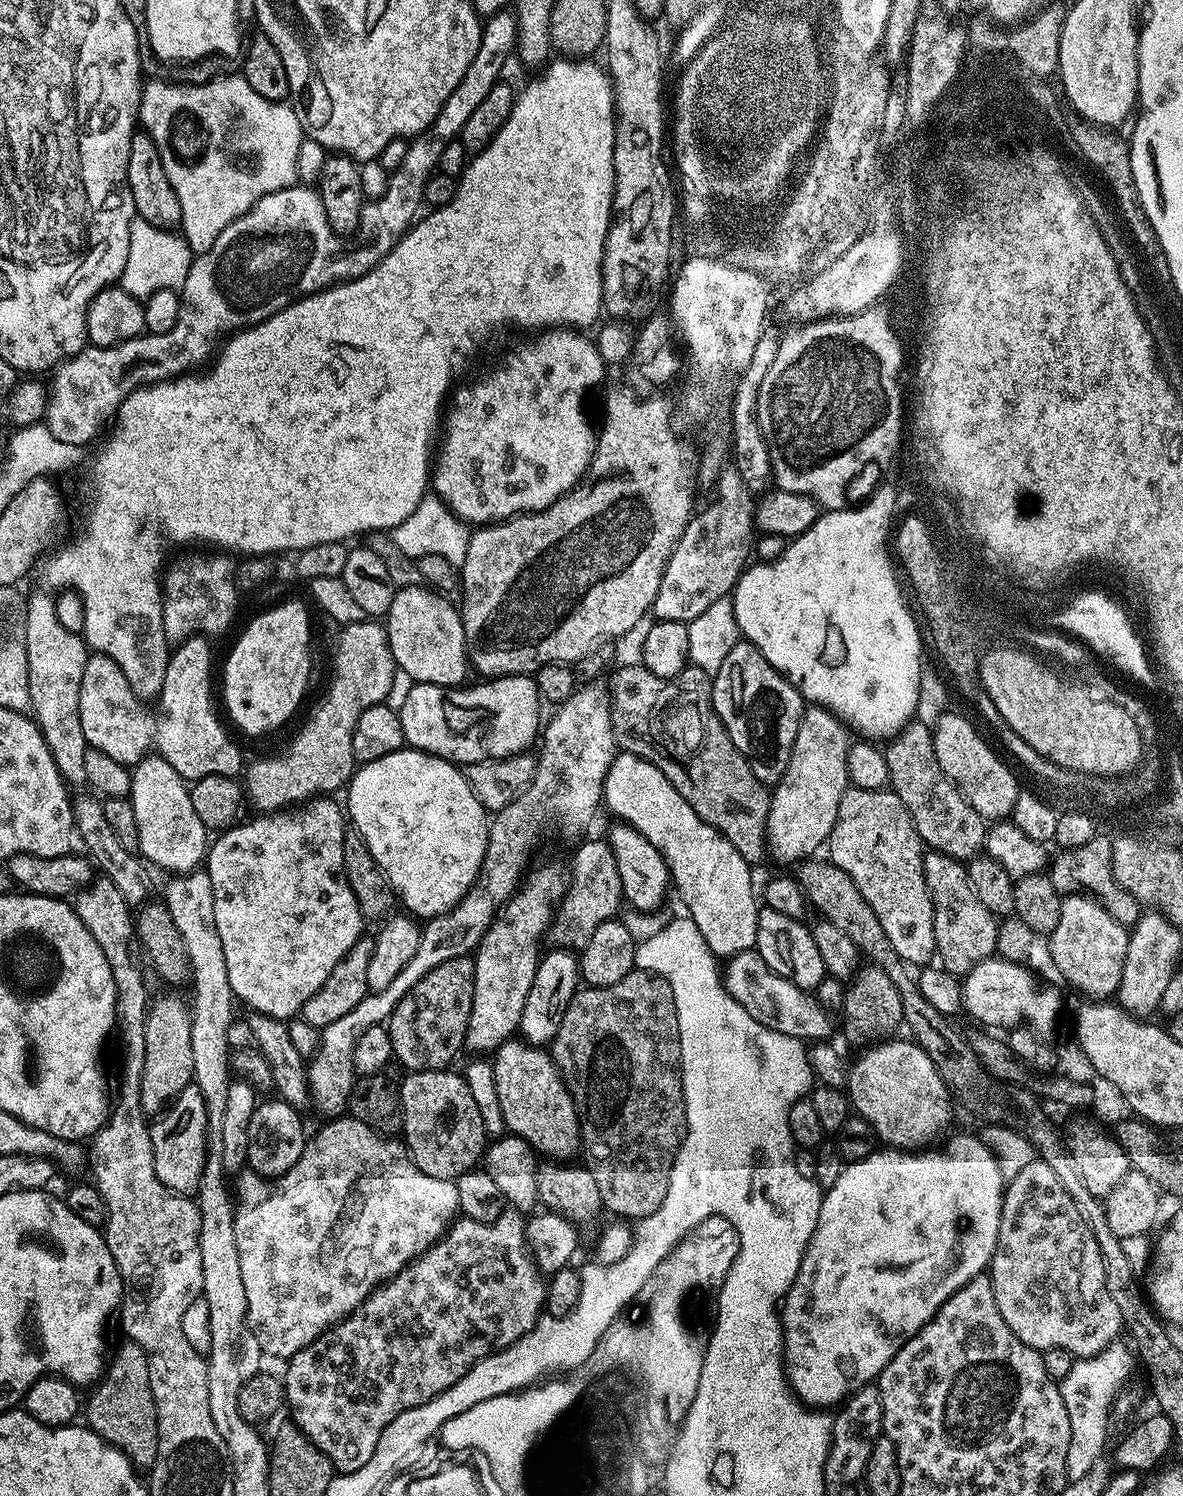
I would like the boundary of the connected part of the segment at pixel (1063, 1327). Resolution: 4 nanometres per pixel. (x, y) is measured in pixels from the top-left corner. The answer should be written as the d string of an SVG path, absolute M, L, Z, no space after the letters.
M1039 1158L1031 1160L1023 1170L1018 1170L1018 1174L1014 1174L1012 1180L1007 1181L1000 1211L998 1242L992 1255L990 1275L994 1286L994 1302L998 1302L998 1314L1002 1314L1002 1322L1006 1322L1006 1326L1010 1326L1010 1330L1014 1330L1014 1334L1026 1346L1037 1350L1061 1348L1069 1352L1073 1358L1081 1358L1097 1354L1121 1335L1119 1334L1122 1332L1120 1307L1118 1302L1114 1302L1114 1298L1110 1298L1110 1294L1106 1290L1106 1270L1098 1242L1094 1238L1090 1226L1086 1226L1082 1214L1078 1214L1078 1206L1074 1206L1074 1198L1070 1198L1070 1194L1066 1194L1066 1186L1062 1186L1058 1174L1054 1174L1054 1170L1050 1170L1050 1166L1045 1160Z

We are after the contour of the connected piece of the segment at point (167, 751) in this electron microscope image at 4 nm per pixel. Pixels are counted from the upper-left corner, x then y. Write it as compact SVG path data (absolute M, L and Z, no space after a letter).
M197 634L183 641L176 653L167 657L164 666L164 685L158 693L158 700L168 704L165 719L176 732L164 736L164 756L166 762L187 782L195 782L207 776L241 775L246 760L240 757L240 748L228 737L226 729L220 725L216 712L212 709L212 648L205 637Z

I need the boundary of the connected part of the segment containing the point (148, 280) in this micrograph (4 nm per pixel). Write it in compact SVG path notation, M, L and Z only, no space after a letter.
M139 218L133 219L130 226L130 254L126 254L126 266L118 281L119 287L137 298L158 294L158 290L175 293L184 287L193 259L194 249L183 235L167 228L155 228L150 226L150 222Z

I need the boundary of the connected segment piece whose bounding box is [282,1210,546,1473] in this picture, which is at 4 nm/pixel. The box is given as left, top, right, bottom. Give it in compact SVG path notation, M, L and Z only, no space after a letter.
M505 1210L497 1220L489 1224L474 1222L467 1218L457 1219L428 1251L406 1265L391 1280L384 1281L363 1304L360 1304L346 1319L340 1321L335 1328L323 1332L315 1342L298 1350L298 1354L294 1354L287 1361L288 1369L282 1372L282 1379L287 1400L286 1408L288 1412L292 1411L291 1423L297 1424L306 1434L306 1438L310 1438L310 1442L314 1442L314 1446L318 1446L318 1450L322 1450L322 1454L330 1458L333 1469L337 1473L353 1472L366 1466L366 1462L370 1462L378 1446L378 1438L382 1438L382 1430L386 1430L386 1426L390 1426L394 1418L450 1390L450 1386L454 1386L454 1382L458 1382L458 1378L466 1375L481 1358L489 1356L492 1352L499 1352L501 1348L509 1348L515 1340L522 1338L535 1326L546 1308L546 1280L536 1266L533 1253L528 1251L524 1238L525 1223L525 1217L515 1210Z

